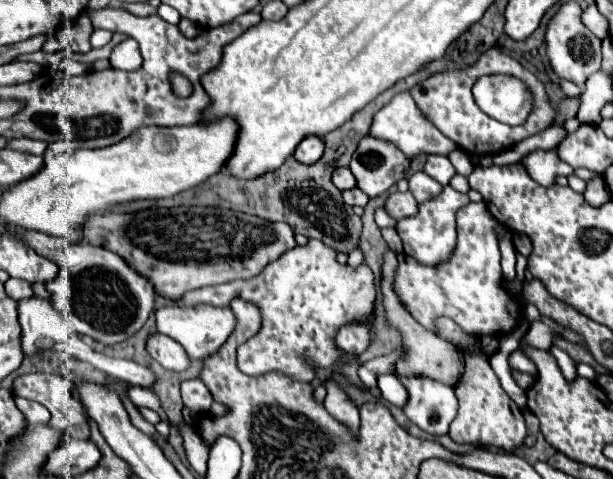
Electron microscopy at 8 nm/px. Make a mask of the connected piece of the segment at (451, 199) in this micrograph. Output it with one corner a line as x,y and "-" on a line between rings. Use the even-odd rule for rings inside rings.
446,186
436,198
418,204
418,212
410,218
402,218
396,222
396,230
404,242
404,252
414,256
422,264
440,264
454,252
456,240
456,210
466,206
470,200
466,194
456,192
454,188

